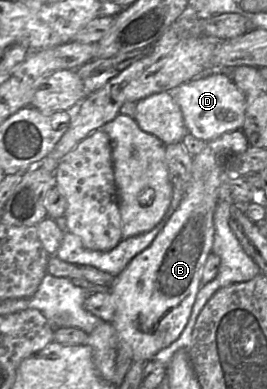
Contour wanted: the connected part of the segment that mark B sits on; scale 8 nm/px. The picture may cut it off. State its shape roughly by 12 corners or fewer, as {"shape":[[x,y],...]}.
{"shape":[[193,156],[179,206],[110,286],[118,350],[144,363],[187,325],[212,251],[225,160]]}

